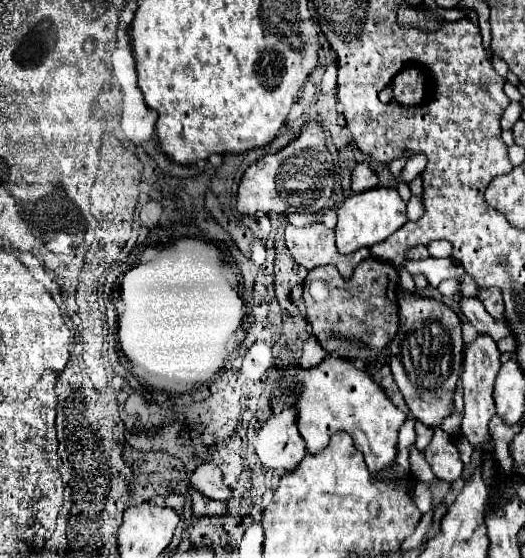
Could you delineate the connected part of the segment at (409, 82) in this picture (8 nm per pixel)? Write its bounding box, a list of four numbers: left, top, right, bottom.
[379,65,427,105]

